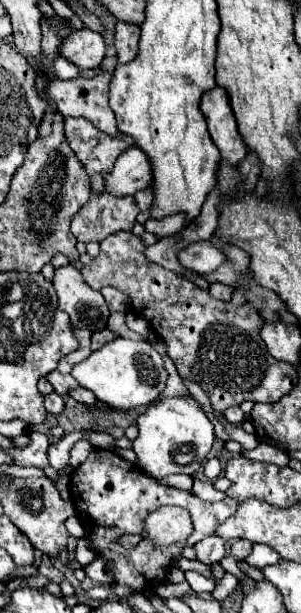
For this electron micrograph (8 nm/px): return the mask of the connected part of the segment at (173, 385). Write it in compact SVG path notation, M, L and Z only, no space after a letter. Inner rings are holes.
M167 355L163 356L162 358L164 361L164 367L169 374L168 379L166 381L166 387L162 393L162 396L190 396L191 394L183 384L182 378L179 376L171 358Z

